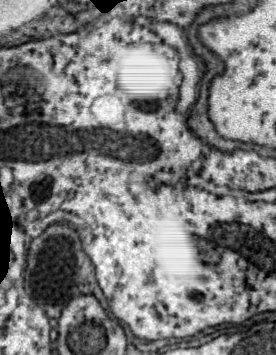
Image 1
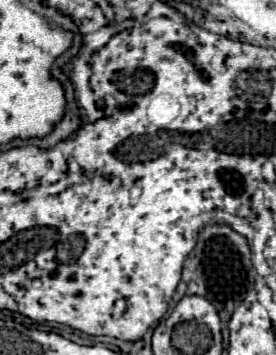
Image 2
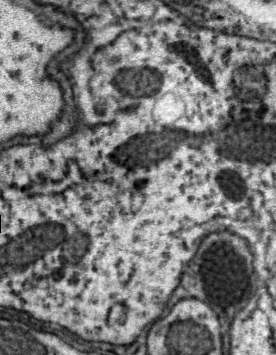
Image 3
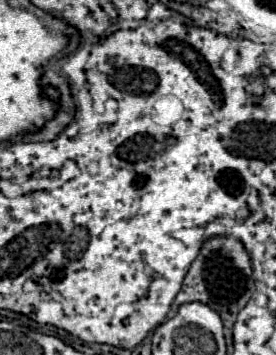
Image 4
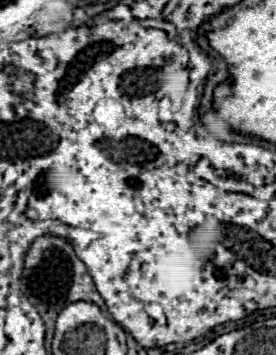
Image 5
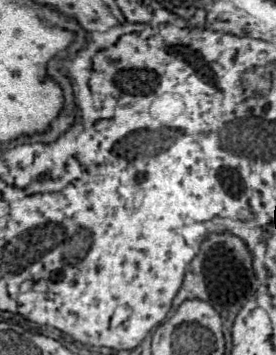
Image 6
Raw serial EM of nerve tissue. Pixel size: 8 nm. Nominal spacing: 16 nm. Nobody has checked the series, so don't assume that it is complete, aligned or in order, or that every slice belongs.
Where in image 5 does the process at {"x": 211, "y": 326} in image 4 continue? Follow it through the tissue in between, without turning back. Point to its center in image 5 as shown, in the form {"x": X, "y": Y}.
{"x": 87, "y": 347}

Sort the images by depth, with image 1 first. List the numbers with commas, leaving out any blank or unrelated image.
1, 2, 3, 6, 5, 4

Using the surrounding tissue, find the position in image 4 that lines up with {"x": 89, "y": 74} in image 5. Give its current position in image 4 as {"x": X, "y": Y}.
{"x": 187, "y": 72}

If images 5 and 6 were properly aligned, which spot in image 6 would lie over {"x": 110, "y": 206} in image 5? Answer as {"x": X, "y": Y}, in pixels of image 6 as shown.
{"x": 164, "y": 199}

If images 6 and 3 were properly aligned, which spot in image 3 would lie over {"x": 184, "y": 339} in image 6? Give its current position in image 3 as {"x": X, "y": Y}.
{"x": 180, "y": 338}

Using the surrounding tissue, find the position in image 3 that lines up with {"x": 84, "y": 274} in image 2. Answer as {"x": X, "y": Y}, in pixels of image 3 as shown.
{"x": 85, "y": 276}

